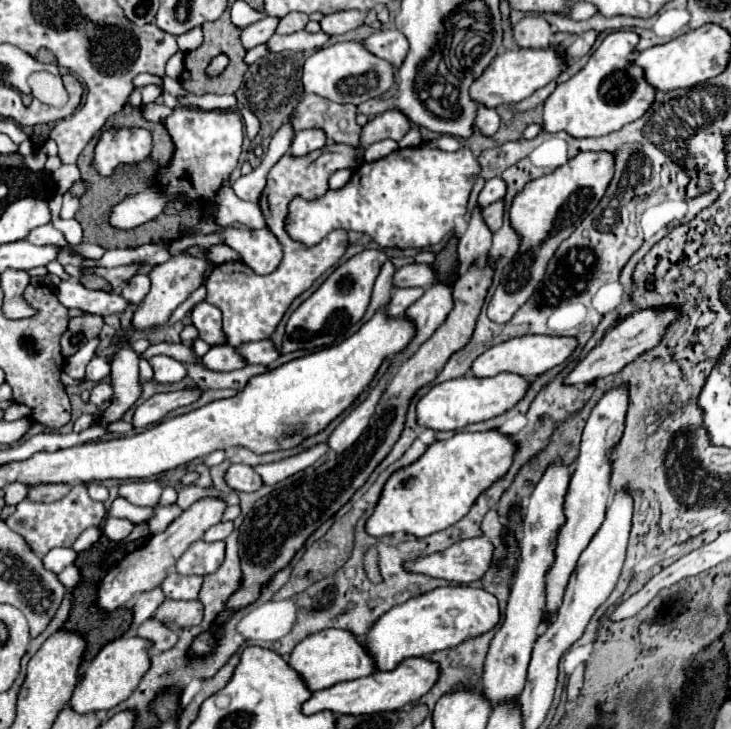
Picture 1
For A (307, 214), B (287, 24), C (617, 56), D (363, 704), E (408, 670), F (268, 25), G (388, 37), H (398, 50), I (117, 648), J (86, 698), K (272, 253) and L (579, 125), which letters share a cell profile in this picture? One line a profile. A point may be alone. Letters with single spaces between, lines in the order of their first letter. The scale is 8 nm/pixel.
A
B
C L
D E
F
G H
I J
K

